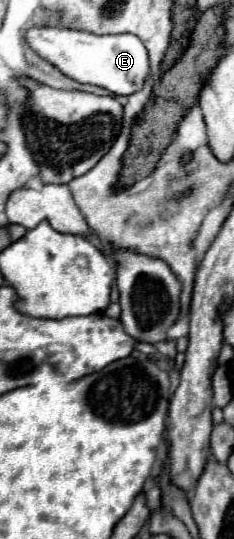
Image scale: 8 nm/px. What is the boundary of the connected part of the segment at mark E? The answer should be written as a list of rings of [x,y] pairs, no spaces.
[[[32,26],[24,34],[28,46],[46,62],[56,66],[64,76],[82,82],[96,84],[106,88],[112,94],[126,96],[142,88],[146,76],[150,74],[150,62],[146,48],[140,38],[134,34],[116,34],[116,36],[96,36],[90,32],[56,28],[56,26]]]

